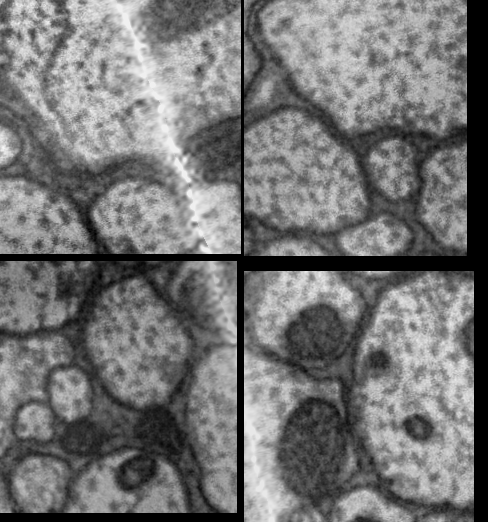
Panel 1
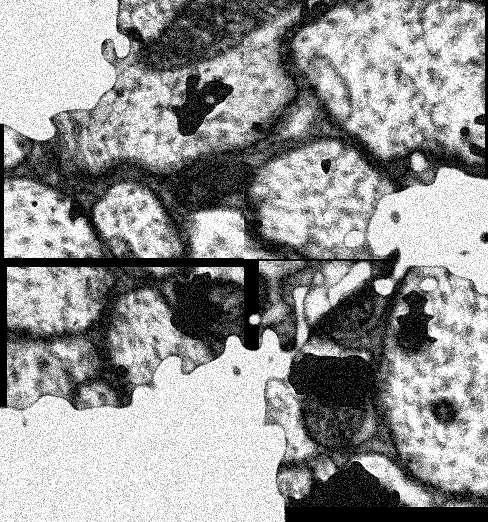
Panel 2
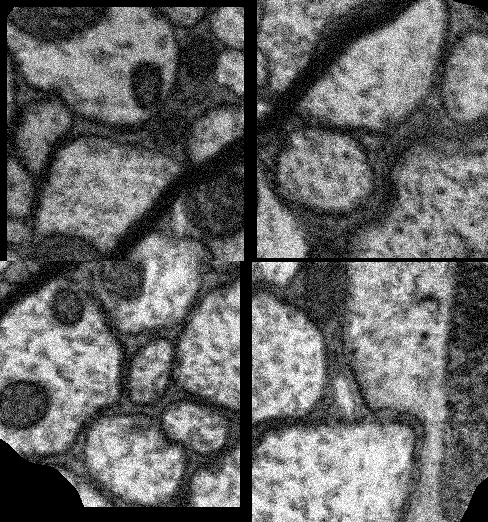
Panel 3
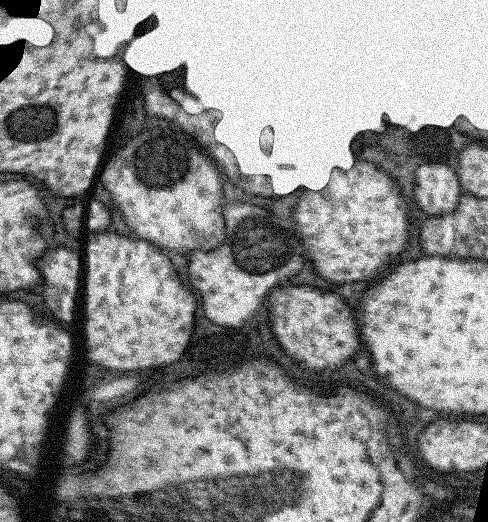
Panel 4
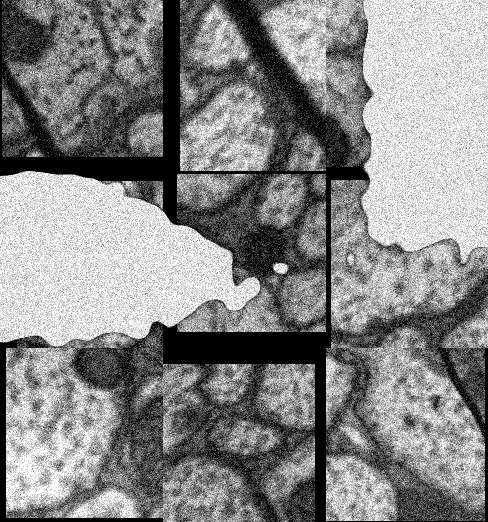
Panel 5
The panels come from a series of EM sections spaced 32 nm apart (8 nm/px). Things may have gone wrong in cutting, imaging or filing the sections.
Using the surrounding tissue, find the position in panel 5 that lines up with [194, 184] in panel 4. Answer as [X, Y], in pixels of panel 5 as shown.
[356, 135]

